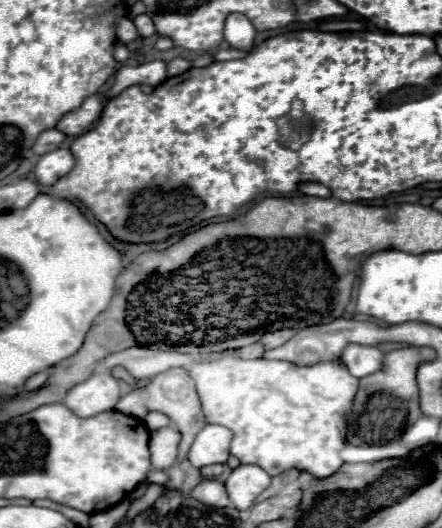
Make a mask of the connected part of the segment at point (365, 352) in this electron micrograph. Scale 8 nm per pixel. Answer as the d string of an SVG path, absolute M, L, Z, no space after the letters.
M350 343L342 351L342 359L346 361L346 365L354 377L366 377L366 375L378 371L382 367L382 357L384 357L384 353L374 345Z

